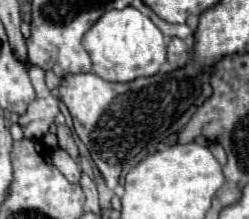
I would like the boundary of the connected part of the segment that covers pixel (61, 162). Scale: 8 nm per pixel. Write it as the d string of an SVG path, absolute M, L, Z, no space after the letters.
M56 149L52 153L52 161L54 161L54 165L62 171L62 175L68 181L72 181L72 183L80 181L80 167L78 167L78 163L64 149Z

